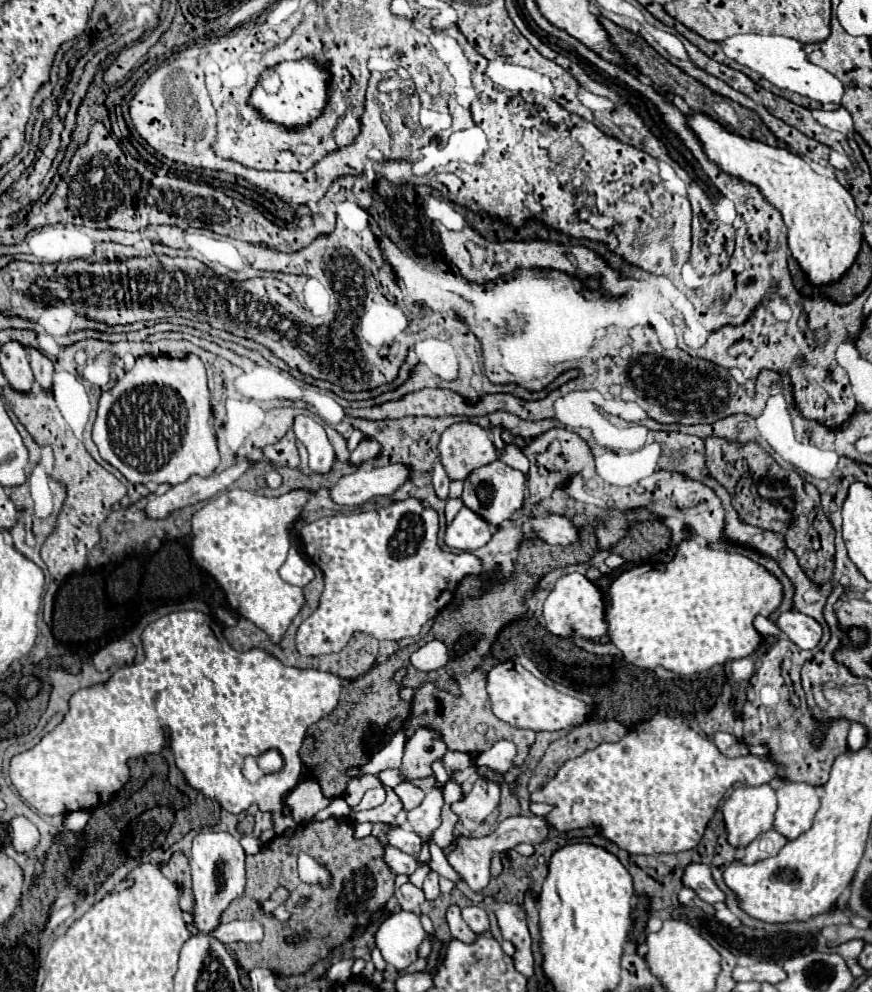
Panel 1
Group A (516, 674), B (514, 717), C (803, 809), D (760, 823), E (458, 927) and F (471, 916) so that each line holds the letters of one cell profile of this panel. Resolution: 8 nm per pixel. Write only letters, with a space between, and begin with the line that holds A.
A B
C
D
E
F

